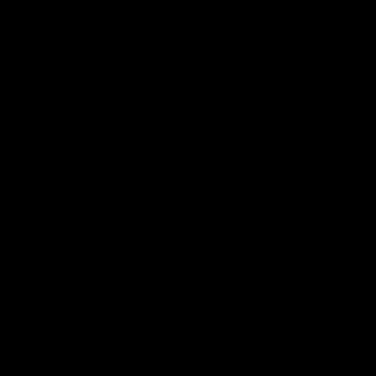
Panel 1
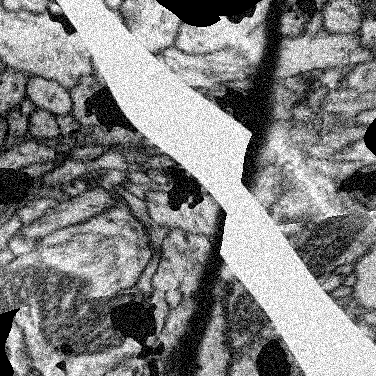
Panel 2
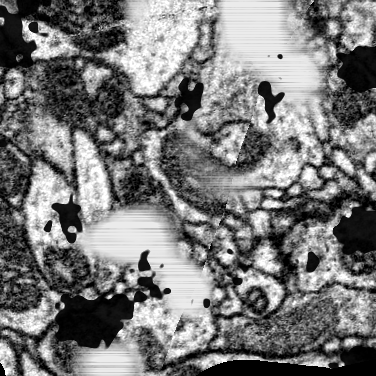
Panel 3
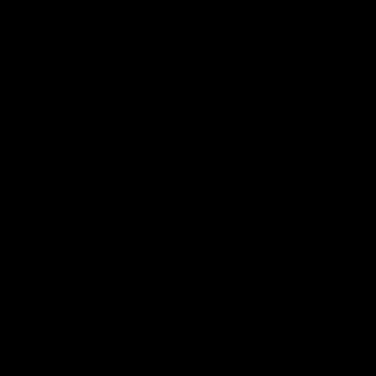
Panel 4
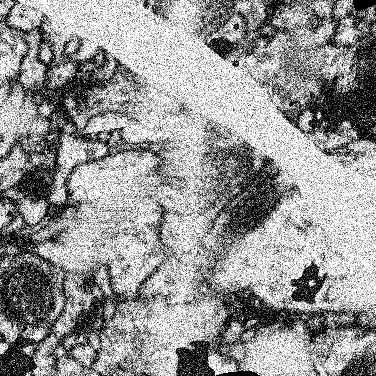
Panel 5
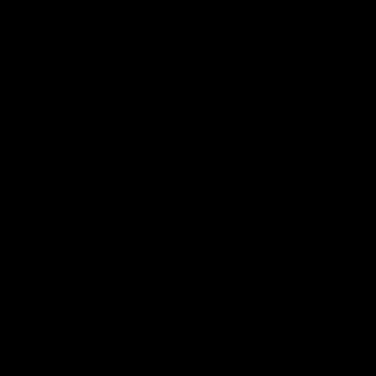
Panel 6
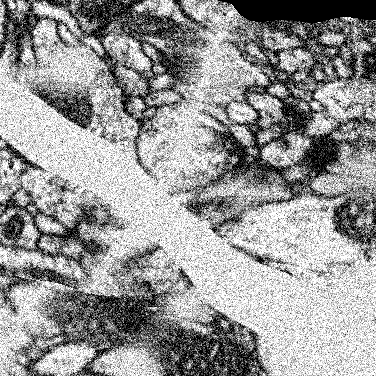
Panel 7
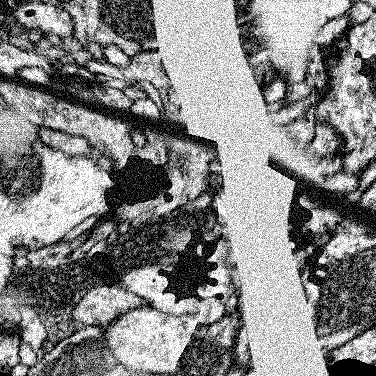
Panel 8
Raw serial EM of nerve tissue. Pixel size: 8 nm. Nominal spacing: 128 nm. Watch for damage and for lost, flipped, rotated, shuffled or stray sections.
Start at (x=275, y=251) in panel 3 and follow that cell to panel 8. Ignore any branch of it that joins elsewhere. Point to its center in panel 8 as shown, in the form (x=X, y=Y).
(x=367, y=176)

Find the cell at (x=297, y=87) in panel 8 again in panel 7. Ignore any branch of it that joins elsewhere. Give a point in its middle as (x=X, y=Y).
(x=161, y=82)

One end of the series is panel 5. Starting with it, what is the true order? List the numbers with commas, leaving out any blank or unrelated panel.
5, 2, 7, 8, 3

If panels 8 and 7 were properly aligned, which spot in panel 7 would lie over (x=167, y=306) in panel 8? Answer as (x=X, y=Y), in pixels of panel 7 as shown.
(x=95, y=368)

